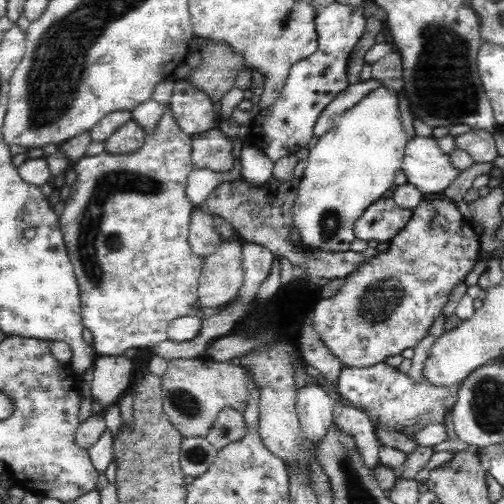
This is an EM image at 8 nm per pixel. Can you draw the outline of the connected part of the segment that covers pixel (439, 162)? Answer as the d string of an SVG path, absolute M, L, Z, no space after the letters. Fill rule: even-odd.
M414 136L406 144L400 169L423 196L442 193L460 173L432 136Z

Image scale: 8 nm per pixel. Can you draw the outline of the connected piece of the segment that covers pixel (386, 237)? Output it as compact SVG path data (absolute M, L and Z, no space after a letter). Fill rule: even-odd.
M382 197L366 208L361 218L353 224L353 231L367 243L369 240L386 243L398 234L412 213L413 210L400 208L394 199Z

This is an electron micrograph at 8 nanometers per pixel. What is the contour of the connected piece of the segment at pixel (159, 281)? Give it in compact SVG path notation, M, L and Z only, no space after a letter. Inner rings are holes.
M169 103L164 106L161 120L154 130L145 137L145 144L136 153L124 155L104 151L98 156L84 156L71 164L71 167L76 171L76 182L73 183L70 195L64 202L65 207L62 215L59 216L59 224L62 227L63 240L80 289L81 321L83 327L92 332L93 343L91 346L94 348L95 354L100 357L122 355L129 348L144 350L164 342L168 339L170 321L192 314L192 306L198 298L197 288L205 258L195 256L188 242L189 220L194 206L186 194L187 178L195 168L191 160L193 142L191 136L180 129L177 118L174 118L173 106Z

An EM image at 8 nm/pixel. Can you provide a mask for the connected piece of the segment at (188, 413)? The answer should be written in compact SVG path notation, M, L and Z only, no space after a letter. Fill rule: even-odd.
M208 356L193 359L175 357L174 360L167 361L167 369L161 377L163 412L183 438L207 438L216 422L216 416L224 408L233 408L244 414L248 393L245 369L240 365L216 362Z

